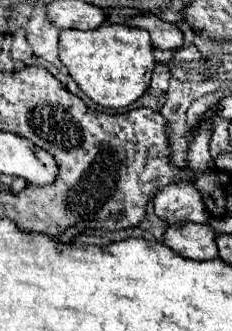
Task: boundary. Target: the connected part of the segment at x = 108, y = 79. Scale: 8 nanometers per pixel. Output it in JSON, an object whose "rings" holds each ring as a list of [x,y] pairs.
{"rings":[[[107,22],[95,30],[61,30],[59,58],[79,88],[103,108],[123,108],[143,96],[155,68],[149,32]]]}

